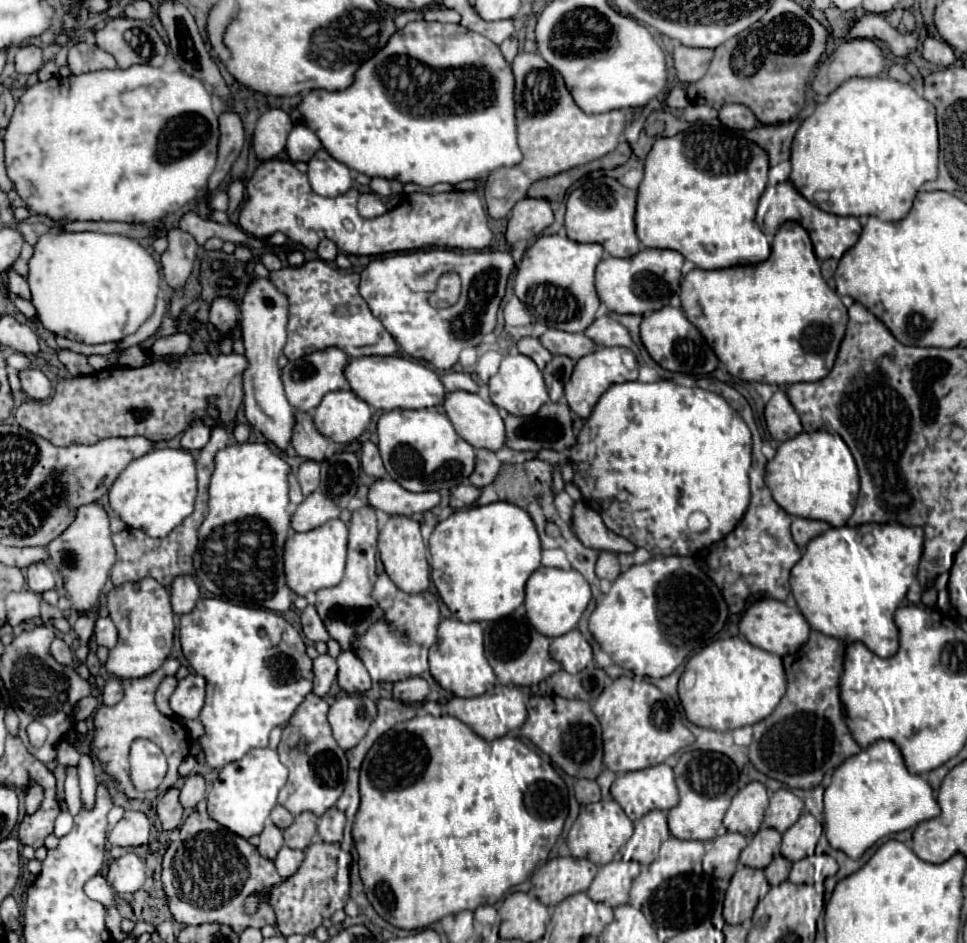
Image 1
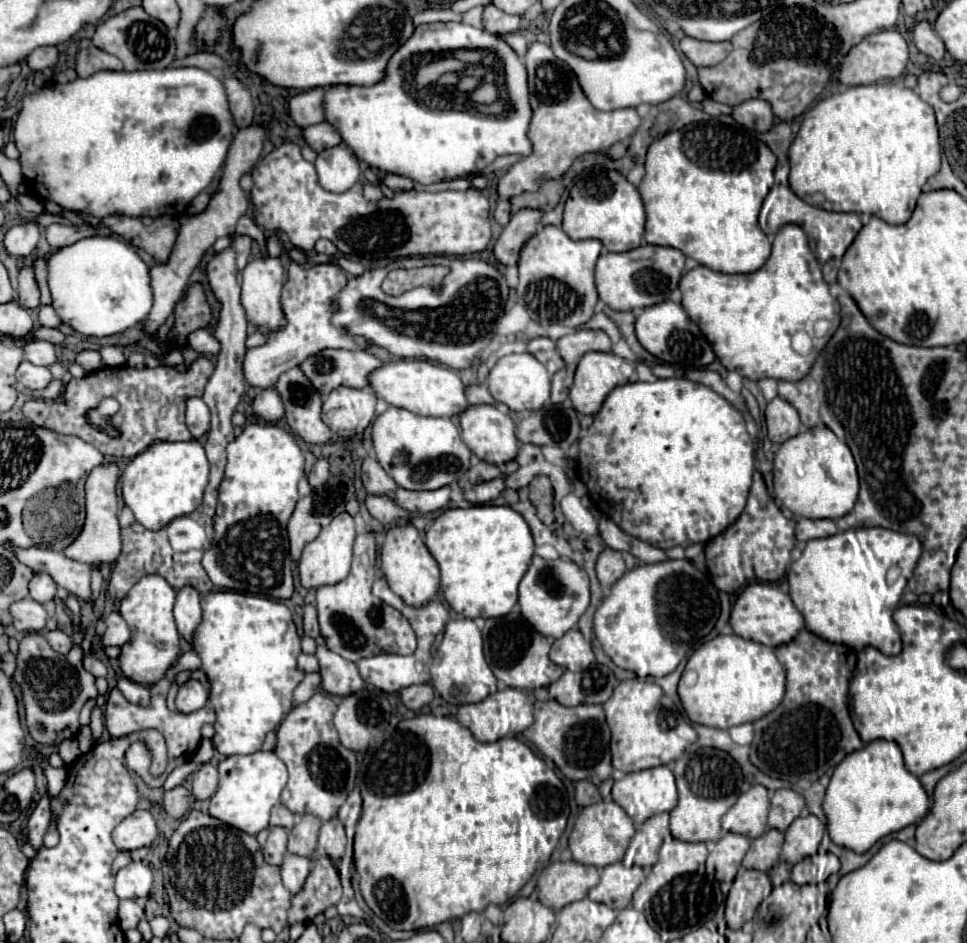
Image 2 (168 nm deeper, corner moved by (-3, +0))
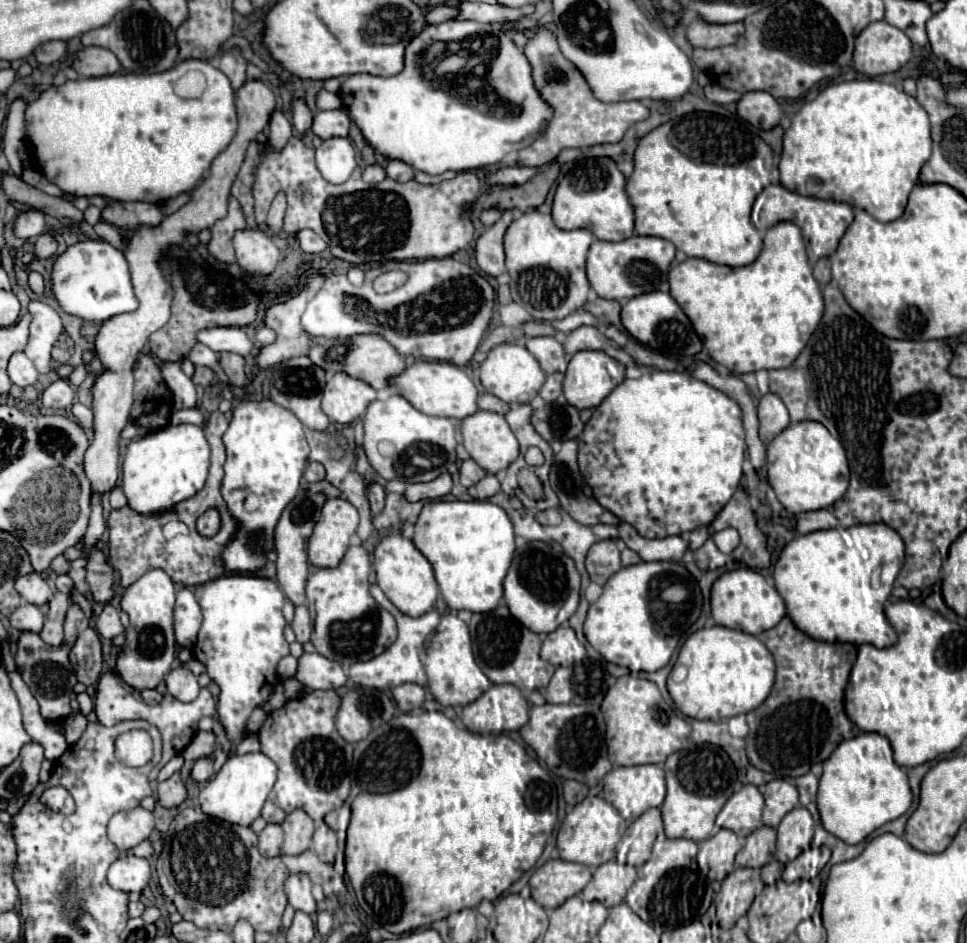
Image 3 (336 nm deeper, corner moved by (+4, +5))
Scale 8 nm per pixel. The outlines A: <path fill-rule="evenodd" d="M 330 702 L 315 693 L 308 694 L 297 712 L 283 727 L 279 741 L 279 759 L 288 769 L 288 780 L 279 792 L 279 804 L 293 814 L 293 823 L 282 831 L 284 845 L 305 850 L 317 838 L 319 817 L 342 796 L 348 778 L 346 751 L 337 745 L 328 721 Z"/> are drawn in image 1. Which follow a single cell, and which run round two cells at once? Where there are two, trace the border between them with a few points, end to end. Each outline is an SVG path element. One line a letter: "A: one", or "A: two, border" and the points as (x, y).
A: two, border (294, 817), (305, 810), (312, 811), (318, 817)

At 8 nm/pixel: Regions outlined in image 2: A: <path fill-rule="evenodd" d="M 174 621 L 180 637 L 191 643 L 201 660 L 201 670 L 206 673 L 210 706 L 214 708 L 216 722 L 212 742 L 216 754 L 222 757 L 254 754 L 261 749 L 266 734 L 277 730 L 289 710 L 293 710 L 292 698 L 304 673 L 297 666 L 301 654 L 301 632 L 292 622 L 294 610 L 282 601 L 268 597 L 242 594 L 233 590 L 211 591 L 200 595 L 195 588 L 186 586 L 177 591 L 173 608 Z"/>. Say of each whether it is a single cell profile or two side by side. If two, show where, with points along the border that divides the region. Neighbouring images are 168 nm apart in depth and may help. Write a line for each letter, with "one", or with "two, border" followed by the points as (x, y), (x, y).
A: two, border (201, 595), (200, 607), (202, 617), (201, 622), (195, 628), (192, 642)

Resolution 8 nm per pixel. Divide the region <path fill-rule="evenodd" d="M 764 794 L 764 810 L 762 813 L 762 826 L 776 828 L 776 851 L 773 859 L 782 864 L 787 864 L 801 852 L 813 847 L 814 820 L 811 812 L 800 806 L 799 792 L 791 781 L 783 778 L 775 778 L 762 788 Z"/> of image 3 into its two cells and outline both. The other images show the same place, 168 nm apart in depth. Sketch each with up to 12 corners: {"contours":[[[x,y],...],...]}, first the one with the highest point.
{"contours":[[[775,778],[762,788],[762,826],[777,828],[800,806],[791,781]],[[803,806],[776,828],[773,859],[787,864],[813,847],[814,820]]]}

